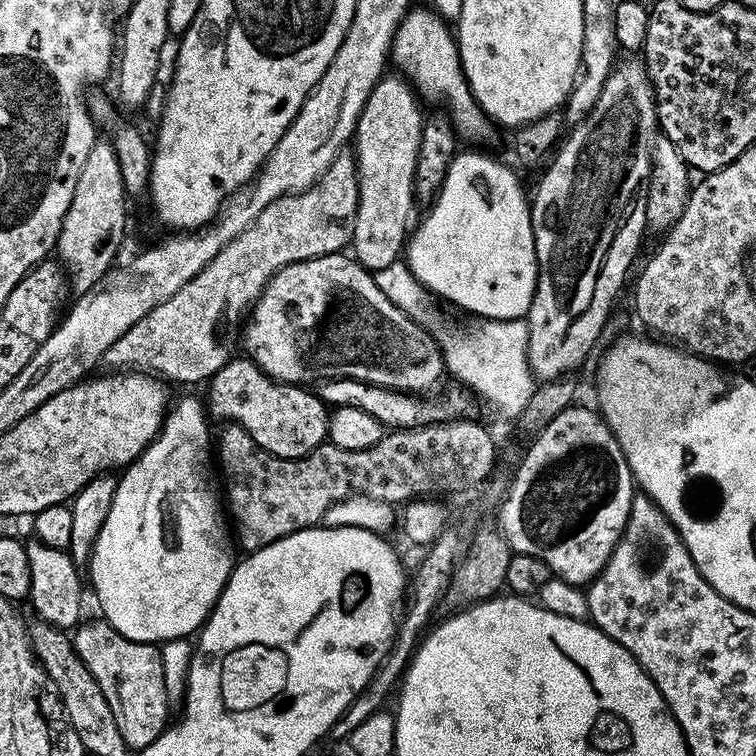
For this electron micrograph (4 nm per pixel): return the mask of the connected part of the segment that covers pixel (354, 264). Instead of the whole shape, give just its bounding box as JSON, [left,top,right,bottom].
[244,251,446,394]

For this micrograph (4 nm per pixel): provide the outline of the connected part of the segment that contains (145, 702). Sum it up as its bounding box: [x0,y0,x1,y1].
[72,618,170,750]

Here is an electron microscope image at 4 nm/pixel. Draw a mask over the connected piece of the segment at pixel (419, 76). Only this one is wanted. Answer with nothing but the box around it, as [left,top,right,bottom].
[390,6,500,150]

